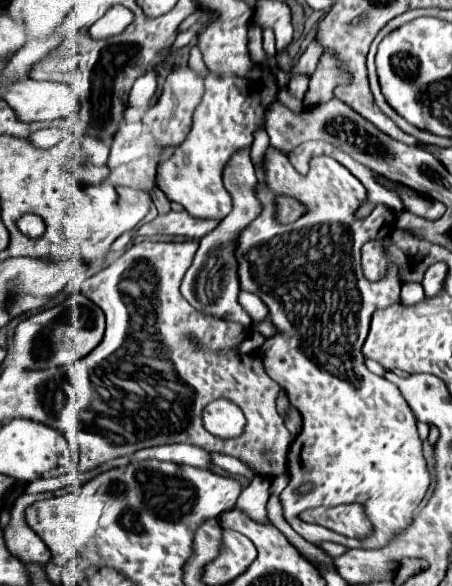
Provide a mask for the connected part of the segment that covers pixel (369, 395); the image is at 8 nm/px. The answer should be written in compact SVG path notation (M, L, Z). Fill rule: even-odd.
M267 149L265 167L267 185L259 185L259 199L263 201L265 209L261 217L257 217L251 227L241 233L237 261L241 289L257 293L263 299L263 303L269 307L269 321L279 329L279 335L267 339L261 347L267 375L287 391L291 405L303 417L301 433L289 445L289 483L279 497L283 513L291 527L311 543L333 541L349 549L379 549L389 545L413 523L413 511L423 501L431 483L413 411L393 383L379 375L373 375L365 367L365 357L361 353L361 347L369 333L373 311L395 303L399 299L401 283L397 279L395 267L389 269L389 279L377 283L367 281L359 265L359 251L367 241L383 239L391 233L395 225L395 213L387 205L375 205L371 215L357 219L355 211L361 203L365 203L367 191L344 166L328 156L314 157L309 162L308 175L299 175L285 155ZM279 195L301 201L307 213L293 223L279 223L275 215L275 197ZM301 483L313 483L313 491L307 495L297 495L295 491ZM345 503L361 503L379 533L369 539L347 539L330 529L317 524L305 524L299 519L299 513L305 509L319 505L335 507Z

